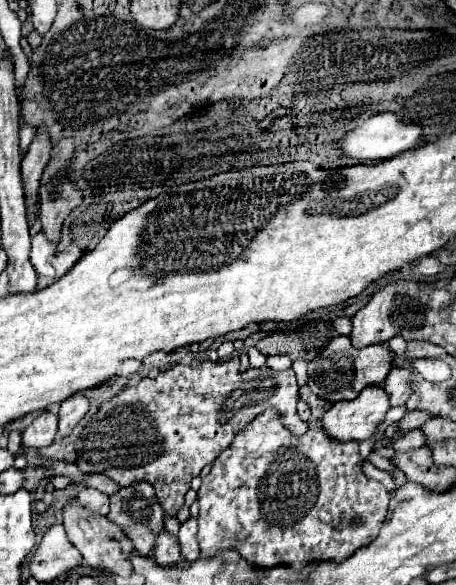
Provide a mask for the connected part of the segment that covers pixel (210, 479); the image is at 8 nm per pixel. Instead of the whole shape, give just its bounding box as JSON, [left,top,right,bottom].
[198,407,390,569]

